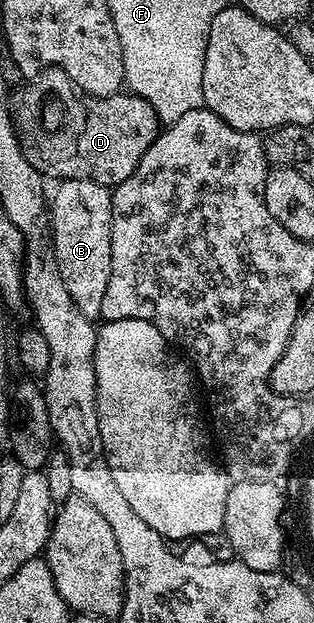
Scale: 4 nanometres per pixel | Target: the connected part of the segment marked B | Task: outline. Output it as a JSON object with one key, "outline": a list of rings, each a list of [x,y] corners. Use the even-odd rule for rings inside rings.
{"outline":[[[57,180],[55,186],[57,186],[57,189],[54,192],[52,189],[51,192],[51,236],[53,232],[53,253],[51,253],[51,256],[55,261],[55,267],[59,270],[59,274],[63,278],[63,286],[67,286],[67,294],[71,294],[71,302],[75,302],[75,306],[79,306],[79,310],[83,310],[86,318],[96,321],[103,310],[103,294],[107,294],[107,282],[111,282],[111,206],[113,205],[113,194],[106,185],[95,182],[94,180]]]}

